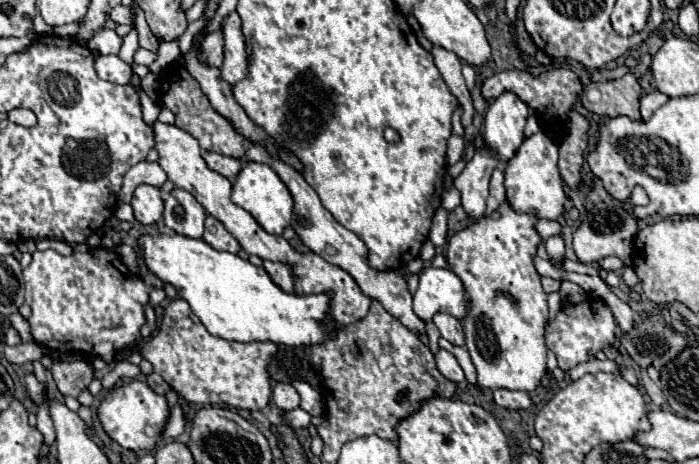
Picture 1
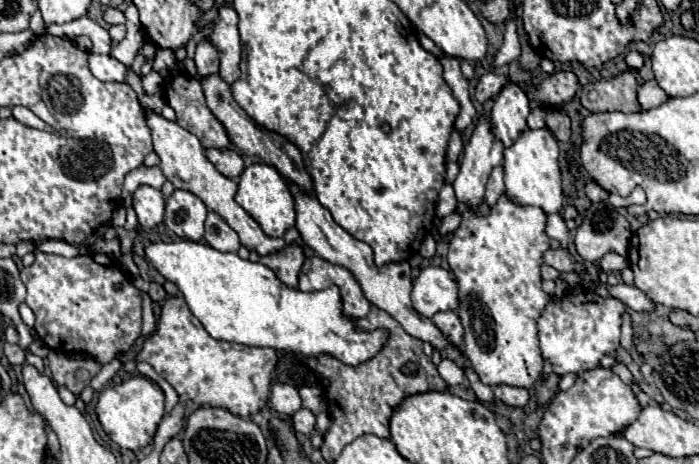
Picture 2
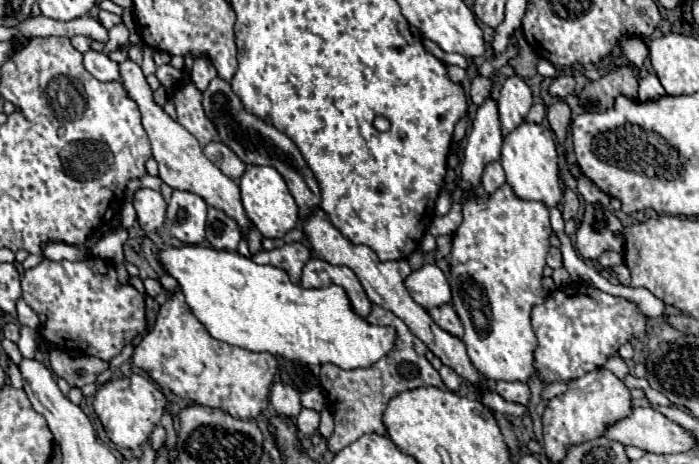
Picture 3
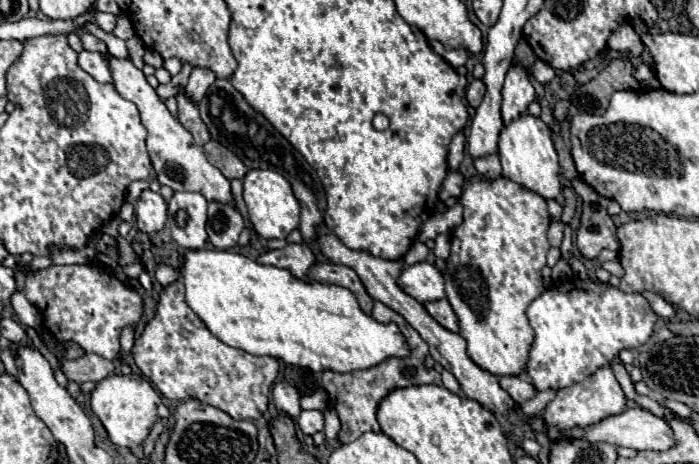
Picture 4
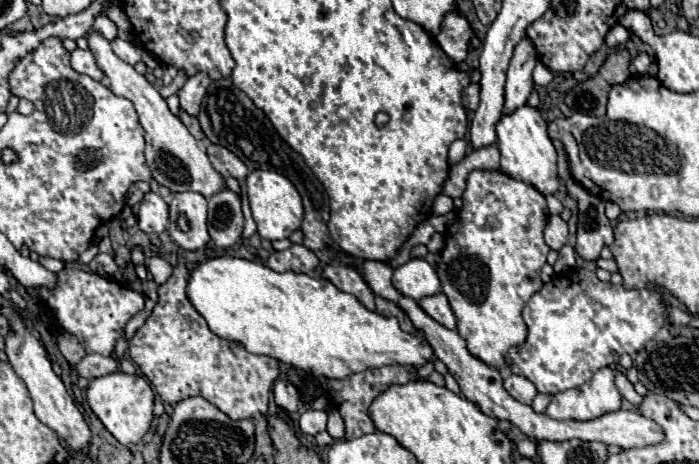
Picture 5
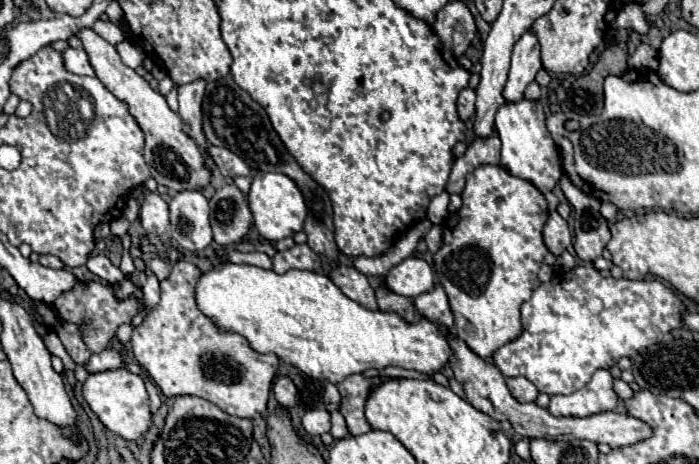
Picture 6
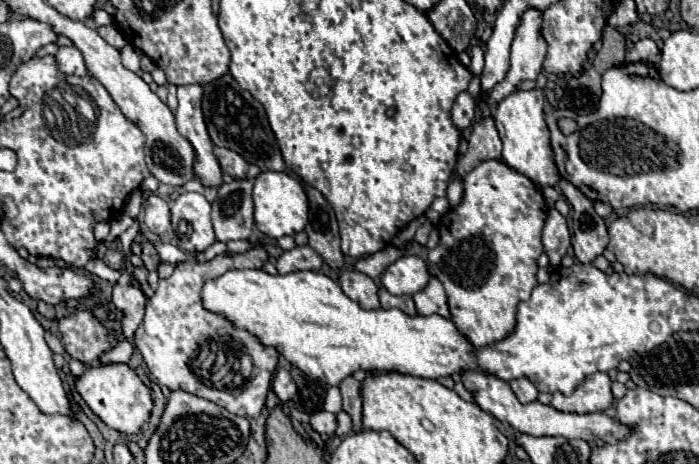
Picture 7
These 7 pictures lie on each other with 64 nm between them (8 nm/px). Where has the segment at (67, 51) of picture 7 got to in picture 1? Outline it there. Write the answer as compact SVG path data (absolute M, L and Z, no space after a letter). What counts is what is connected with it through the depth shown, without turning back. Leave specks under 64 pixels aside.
M96 56L96 72L102 80L114 84L130 84L132 68L118 56Z

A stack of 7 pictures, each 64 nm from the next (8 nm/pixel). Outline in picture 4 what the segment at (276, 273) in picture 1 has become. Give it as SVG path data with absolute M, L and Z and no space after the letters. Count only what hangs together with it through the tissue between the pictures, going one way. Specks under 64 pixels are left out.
M302 242L302 244L288 244L282 250L268 250L256 258L260 264L272 264L278 268L288 270L294 278L306 278L308 268L316 262L312 250Z

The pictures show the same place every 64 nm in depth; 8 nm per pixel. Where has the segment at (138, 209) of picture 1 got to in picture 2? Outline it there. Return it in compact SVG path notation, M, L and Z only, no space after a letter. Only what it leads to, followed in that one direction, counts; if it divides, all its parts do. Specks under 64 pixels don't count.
M140 186L134 192L134 212L144 230L158 226L164 220L164 196L152 186Z

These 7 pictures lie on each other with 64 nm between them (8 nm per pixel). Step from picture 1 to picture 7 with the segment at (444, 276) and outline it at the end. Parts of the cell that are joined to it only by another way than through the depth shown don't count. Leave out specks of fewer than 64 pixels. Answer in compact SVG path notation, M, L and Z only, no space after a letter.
M402 256L394 264L390 264L380 278L388 292L400 294L400 296L402 294L414 296L416 292L426 288L428 280L430 280L430 272L422 258Z

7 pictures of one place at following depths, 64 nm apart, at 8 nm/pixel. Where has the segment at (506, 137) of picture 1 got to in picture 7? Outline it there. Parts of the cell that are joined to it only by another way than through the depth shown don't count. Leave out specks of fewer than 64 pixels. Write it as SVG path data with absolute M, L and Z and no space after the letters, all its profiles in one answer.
M530 8L520 20L516 38L512 42L512 66L504 82L500 82L492 94L490 102L500 102L518 90L524 80L536 80L542 72L542 62L546 56L546 44L542 38L542 12Z

